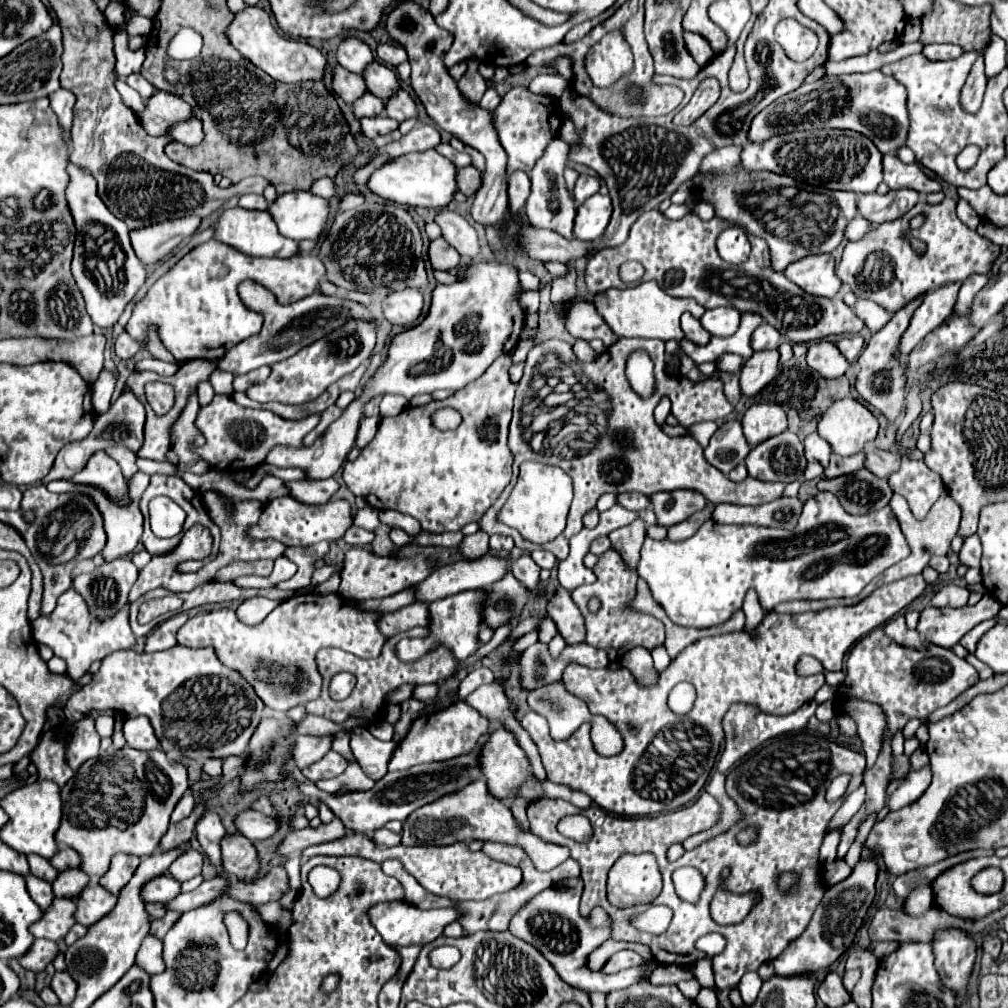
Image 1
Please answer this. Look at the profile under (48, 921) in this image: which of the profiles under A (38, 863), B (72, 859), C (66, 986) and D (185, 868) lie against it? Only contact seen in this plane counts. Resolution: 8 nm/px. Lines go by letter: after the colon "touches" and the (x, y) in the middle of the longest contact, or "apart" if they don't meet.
A: apart
B: apart
C: apart
D: apart

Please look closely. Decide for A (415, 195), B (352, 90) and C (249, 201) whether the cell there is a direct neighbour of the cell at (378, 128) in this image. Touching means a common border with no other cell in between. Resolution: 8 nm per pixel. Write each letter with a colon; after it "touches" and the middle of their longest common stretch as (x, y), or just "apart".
A: apart
B: apart
C: apart

